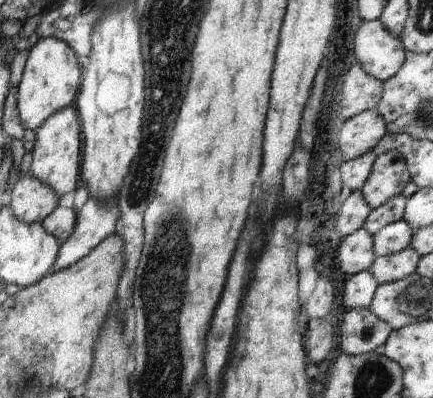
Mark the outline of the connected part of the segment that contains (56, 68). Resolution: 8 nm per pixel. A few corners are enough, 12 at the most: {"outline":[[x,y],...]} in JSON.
{"outline":[[39,38],[16,94],[35,132],[74,105],[83,72],[67,43]]}

